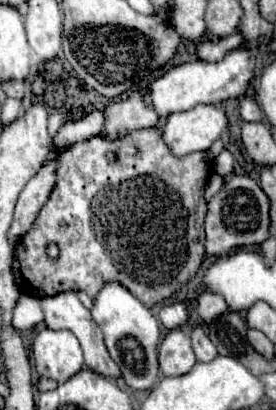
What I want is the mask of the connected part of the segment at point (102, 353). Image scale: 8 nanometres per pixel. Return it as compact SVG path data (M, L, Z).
M59 292L55 296L45 296L39 300L41 308L43 308L43 314L45 314L45 324L51 328L51 330L71 330L79 342L81 342L81 348L83 348L83 354L85 354L85 364L101 374L101 376L107 376L107 378L121 378L121 370L117 368L117 364L111 360L107 348L105 348L105 342L103 342L103 334L101 334L101 328L97 326L97 322L91 318L91 312L81 304L81 300L77 298L75 292Z

